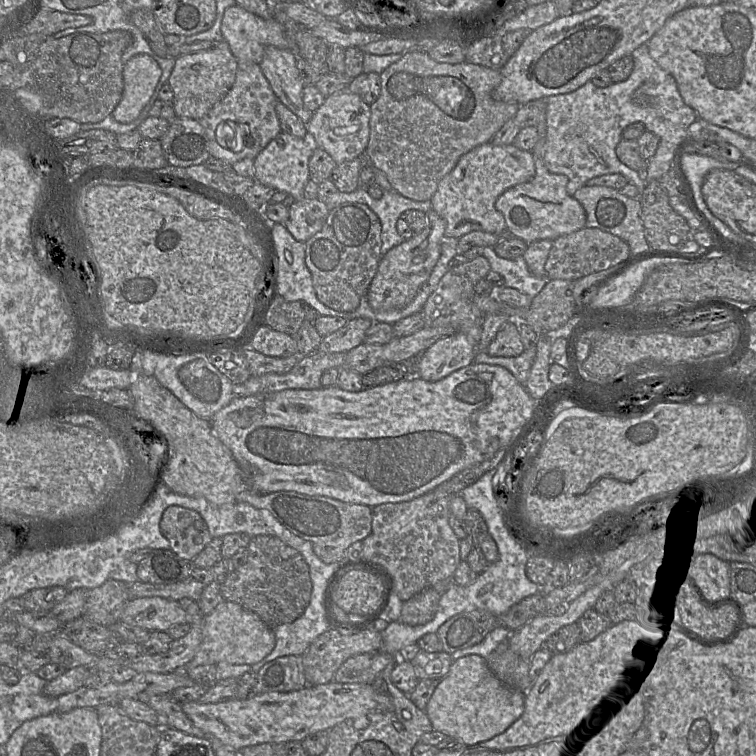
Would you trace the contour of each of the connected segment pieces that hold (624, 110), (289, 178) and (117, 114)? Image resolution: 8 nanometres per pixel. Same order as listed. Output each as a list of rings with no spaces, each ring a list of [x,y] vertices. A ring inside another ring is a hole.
[[[647,43],[636,48],[631,56],[634,67],[625,81],[601,88],[589,80],[573,92],[541,98],[547,102],[544,163],[551,173],[568,177],[567,193],[570,196],[585,186],[588,180],[607,174],[625,176],[642,194],[648,183],[659,180],[675,166],[678,152],[688,138],[689,126],[700,118],[685,104],[675,78],[651,57]],[[645,82],[653,84],[651,103],[638,106],[632,102],[632,95]],[[634,123],[642,123],[647,131],[659,138],[657,151],[648,161],[646,181],[616,155],[623,130]]]
[[[281,131],[254,159],[255,180],[275,191],[291,194],[295,201],[303,199],[305,185],[310,180],[309,160],[314,147],[309,138],[302,139]]]
[[[136,54],[123,65],[122,74],[122,98],[111,115],[120,123],[130,123],[152,97],[162,71],[152,57]]]

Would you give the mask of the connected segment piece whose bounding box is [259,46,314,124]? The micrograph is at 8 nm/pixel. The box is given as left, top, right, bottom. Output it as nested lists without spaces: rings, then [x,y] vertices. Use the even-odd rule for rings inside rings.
[[[268,46],[259,65],[278,100],[307,124],[314,112],[304,106],[304,85],[297,69],[297,61],[298,57],[293,50]]]

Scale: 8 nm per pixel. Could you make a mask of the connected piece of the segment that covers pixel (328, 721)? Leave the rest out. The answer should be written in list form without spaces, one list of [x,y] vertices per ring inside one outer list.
[[[331,681],[292,692],[258,694],[246,700],[233,699],[216,704],[185,702],[181,708],[196,727],[239,753],[247,747],[265,743],[302,741],[309,734],[329,730],[346,719],[367,715],[377,705],[377,693],[372,684]]]

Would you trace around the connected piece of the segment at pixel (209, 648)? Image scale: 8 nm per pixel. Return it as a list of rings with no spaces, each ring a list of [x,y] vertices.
[[[221,602],[210,614],[203,617],[202,642],[194,656],[183,668],[189,671],[197,666],[226,662],[229,664],[253,665],[268,656],[276,644],[273,628],[258,615],[230,602]]]

